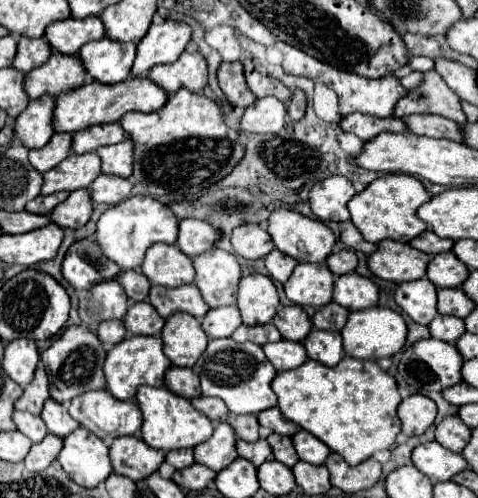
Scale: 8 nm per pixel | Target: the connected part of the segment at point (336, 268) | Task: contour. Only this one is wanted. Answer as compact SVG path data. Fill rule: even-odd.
M349 249L331 253L331 255L327 257L327 267L329 267L335 275L353 273L355 267L357 267L357 255L355 255L355 251L349 251Z

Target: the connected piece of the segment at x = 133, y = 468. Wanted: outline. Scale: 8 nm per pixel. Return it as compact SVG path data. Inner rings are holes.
M117 437L109 447L113 473L129 477L131 481L147 479L165 461L165 453L151 449L139 437Z

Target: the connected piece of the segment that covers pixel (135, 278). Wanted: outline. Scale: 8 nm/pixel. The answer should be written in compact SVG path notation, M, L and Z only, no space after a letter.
M123 271L119 283L123 285L123 289L131 301L145 301L147 293L151 289L149 279L141 273L135 273L135 271Z

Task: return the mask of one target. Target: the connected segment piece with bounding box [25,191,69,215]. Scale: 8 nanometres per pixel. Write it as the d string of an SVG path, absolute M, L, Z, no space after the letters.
M63 191L63 193L55 193L55 195L47 195L47 197L43 197L43 195L39 195L39 197L35 197L33 201L29 201L27 203L27 209L25 211L31 211L31 213L35 213L35 215L43 215L43 213L51 213L59 203L63 203L65 199L67 199L67 191Z

